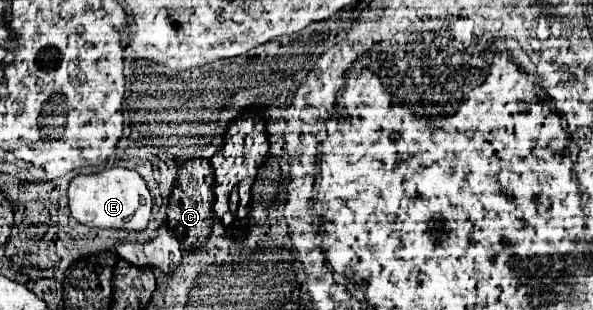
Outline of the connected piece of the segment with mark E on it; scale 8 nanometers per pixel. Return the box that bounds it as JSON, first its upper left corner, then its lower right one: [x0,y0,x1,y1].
[68,167,152,231]

